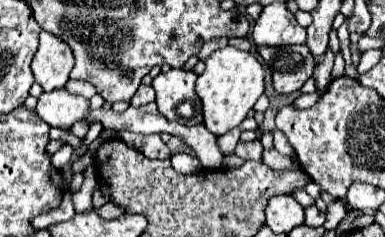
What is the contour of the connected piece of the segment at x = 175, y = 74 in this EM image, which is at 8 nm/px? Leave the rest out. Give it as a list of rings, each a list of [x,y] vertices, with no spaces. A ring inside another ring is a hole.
[[[169,69],[167,73],[159,73],[153,79],[153,89],[157,93],[157,107],[169,121],[177,121],[185,127],[195,127],[203,123],[203,109],[201,99],[195,93],[195,81],[197,73],[185,69]],[[183,101],[193,103],[195,115],[191,119],[183,119],[175,111],[177,105]]]

